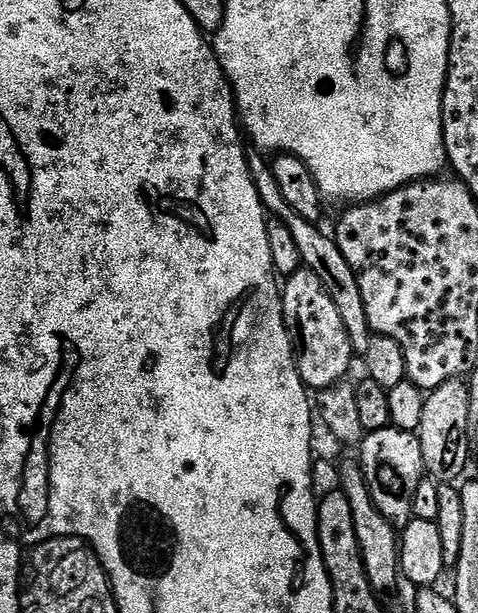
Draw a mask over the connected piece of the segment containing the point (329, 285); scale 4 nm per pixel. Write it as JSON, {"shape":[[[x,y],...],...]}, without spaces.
{"shape":[[[250,151],[246,154],[246,162],[252,175],[252,183],[256,183],[256,191],[262,200],[262,206],[271,218],[282,221],[288,231],[292,231],[292,240],[296,243],[296,251],[300,251],[300,259],[303,266],[324,283],[324,291],[328,291],[328,299],[336,306],[340,319],[344,323],[344,331],[348,331],[348,339],[352,343],[355,354],[364,355],[368,351],[368,343],[372,336],[372,330],[368,323],[368,311],[364,311],[364,295],[360,295],[360,283],[356,283],[356,275],[352,267],[348,267],[348,259],[340,251],[337,240],[326,233],[321,233],[319,226],[313,221],[302,218],[285,202],[283,192],[276,183],[276,178],[271,169],[271,162],[262,157],[258,151]]]}

